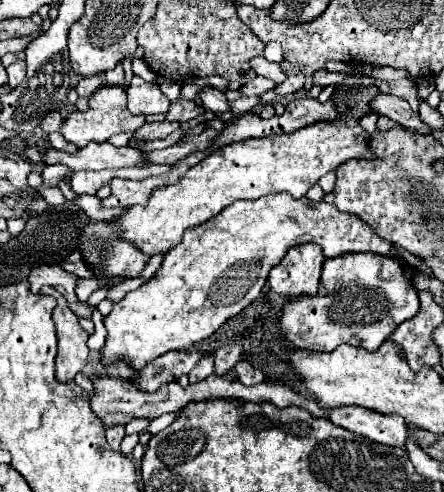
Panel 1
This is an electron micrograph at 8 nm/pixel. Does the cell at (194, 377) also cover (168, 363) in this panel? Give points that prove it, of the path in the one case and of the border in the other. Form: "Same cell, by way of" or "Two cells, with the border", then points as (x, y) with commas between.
Two cells, with the border (188, 374), (195, 368), (201, 358), (209, 355)

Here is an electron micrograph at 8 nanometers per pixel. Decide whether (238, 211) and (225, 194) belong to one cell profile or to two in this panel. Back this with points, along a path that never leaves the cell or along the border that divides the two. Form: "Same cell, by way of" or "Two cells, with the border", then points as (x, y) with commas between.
Two cells, with the border (200, 226), (212, 220), (226, 207), (233, 204), (233, 202), (257, 200), (261, 196), (274, 194)

